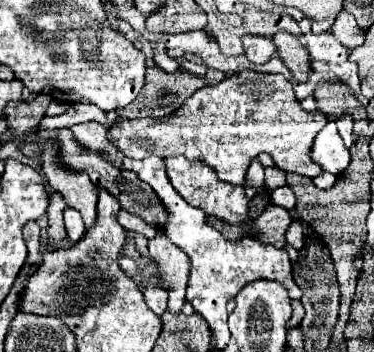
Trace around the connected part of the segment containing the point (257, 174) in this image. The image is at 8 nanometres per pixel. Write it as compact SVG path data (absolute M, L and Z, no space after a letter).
M255 158L253 162L251 162L251 168L249 168L249 174L247 174L247 180L249 180L249 184L251 186L255 186L255 190L257 190L257 196L267 196L267 188L263 186L263 172L265 172L265 168L263 168L263 164L259 162L259 158Z

